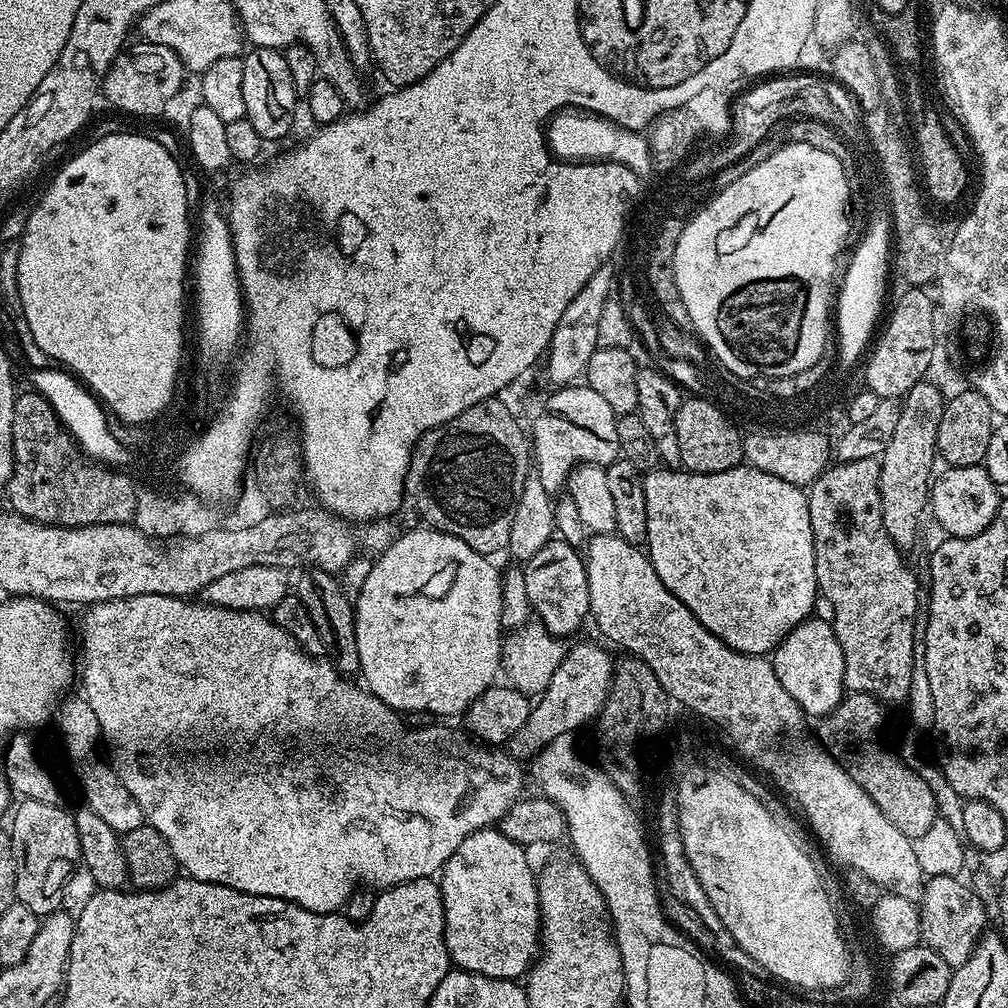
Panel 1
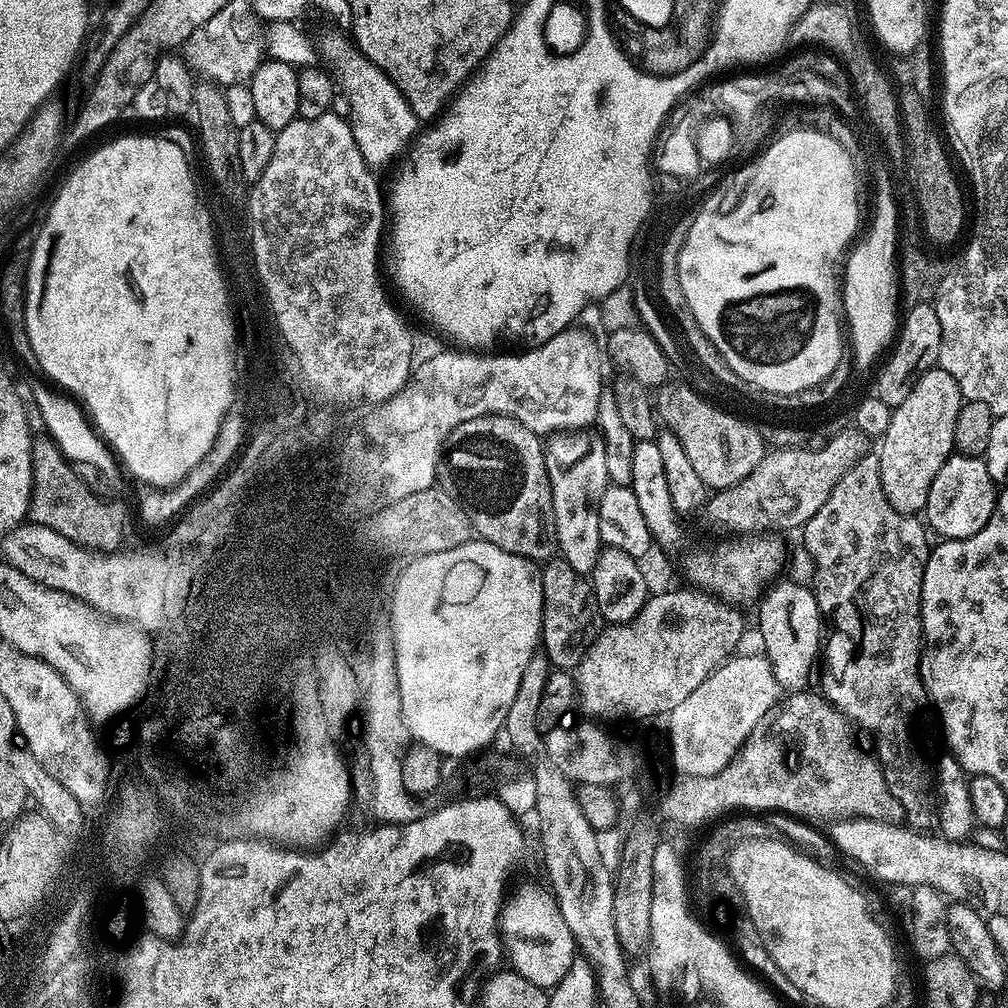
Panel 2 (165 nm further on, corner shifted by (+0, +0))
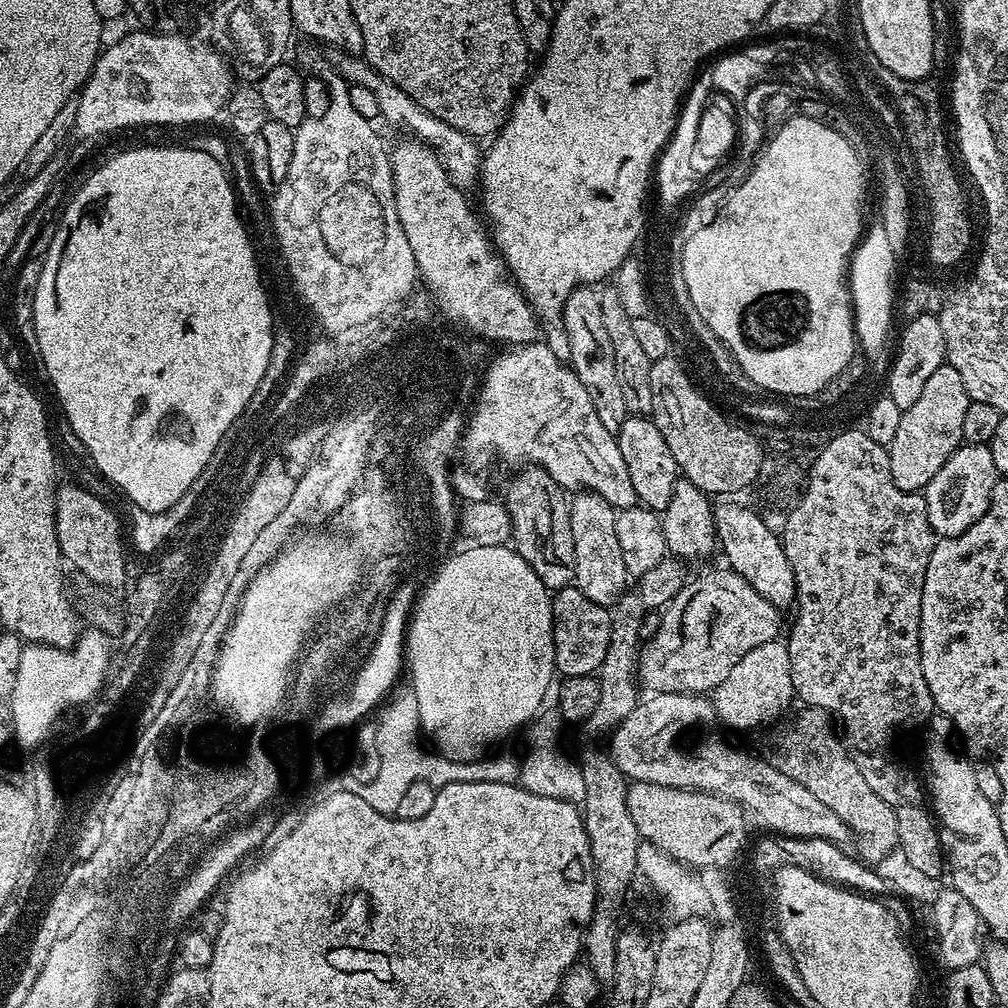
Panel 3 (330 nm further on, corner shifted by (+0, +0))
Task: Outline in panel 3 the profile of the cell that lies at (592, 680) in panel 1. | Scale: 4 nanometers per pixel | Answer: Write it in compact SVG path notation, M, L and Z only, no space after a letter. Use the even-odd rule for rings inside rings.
M721 566L716 568L713 572L708 572L705 576L700 576L697 580L689 579L685 583L683 590L675 596L668 604L668 607L659 613L660 625L656 628L656 633L652 637L643 641L640 655L638 657L638 680L641 685L644 684L649 689L649 693L655 694L658 692L695 692L697 694L712 694L717 686L726 681L727 675L750 650L754 650L756 646L761 646L762 643L768 643L771 640L777 639L780 636L780 616L782 616L781 609L776 608L770 602L766 602L766 598L762 598L762 594L758 594L758 590L754 590L754 586L750 586L750 582L746 582L746 578L742 578L731 568Z

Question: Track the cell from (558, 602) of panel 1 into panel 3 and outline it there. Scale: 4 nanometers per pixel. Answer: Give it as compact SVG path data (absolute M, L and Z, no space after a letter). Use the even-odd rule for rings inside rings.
M575 586L559 589L552 596L552 633L556 670L561 677L599 673L602 658L610 646L610 622L612 613L598 602L590 602L586 594Z

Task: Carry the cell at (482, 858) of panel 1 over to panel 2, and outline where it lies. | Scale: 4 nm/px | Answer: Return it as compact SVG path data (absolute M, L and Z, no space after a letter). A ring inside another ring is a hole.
M524 884L506 900L498 916L498 936L500 932L504 939L504 952L512 963L509 964L511 971L534 982L534 986L539 988L555 988L566 970L570 970L573 960L577 959L578 951L552 892L544 886Z

